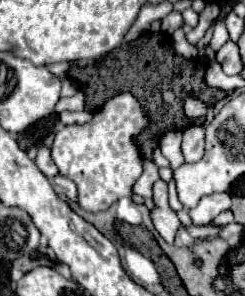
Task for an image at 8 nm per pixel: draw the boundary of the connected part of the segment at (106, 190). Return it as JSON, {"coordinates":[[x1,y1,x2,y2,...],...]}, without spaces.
{"coordinates":[[123,93,109,99,87,125,69,125,55,133,51,146,51,157,59,169,59,175,71,179,77,185,77,203,85,211,105,211,119,197,131,195,133,185,139,179,143,167,139,159,139,147,135,135,143,131,147,117,143,115,141,103,131,95]]}

